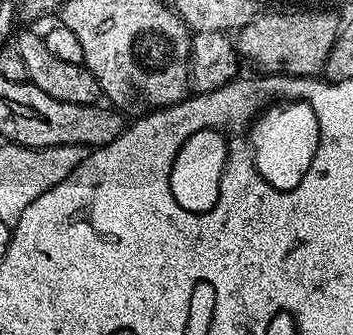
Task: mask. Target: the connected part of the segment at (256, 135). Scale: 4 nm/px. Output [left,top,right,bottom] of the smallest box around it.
[251,100,320,190]

